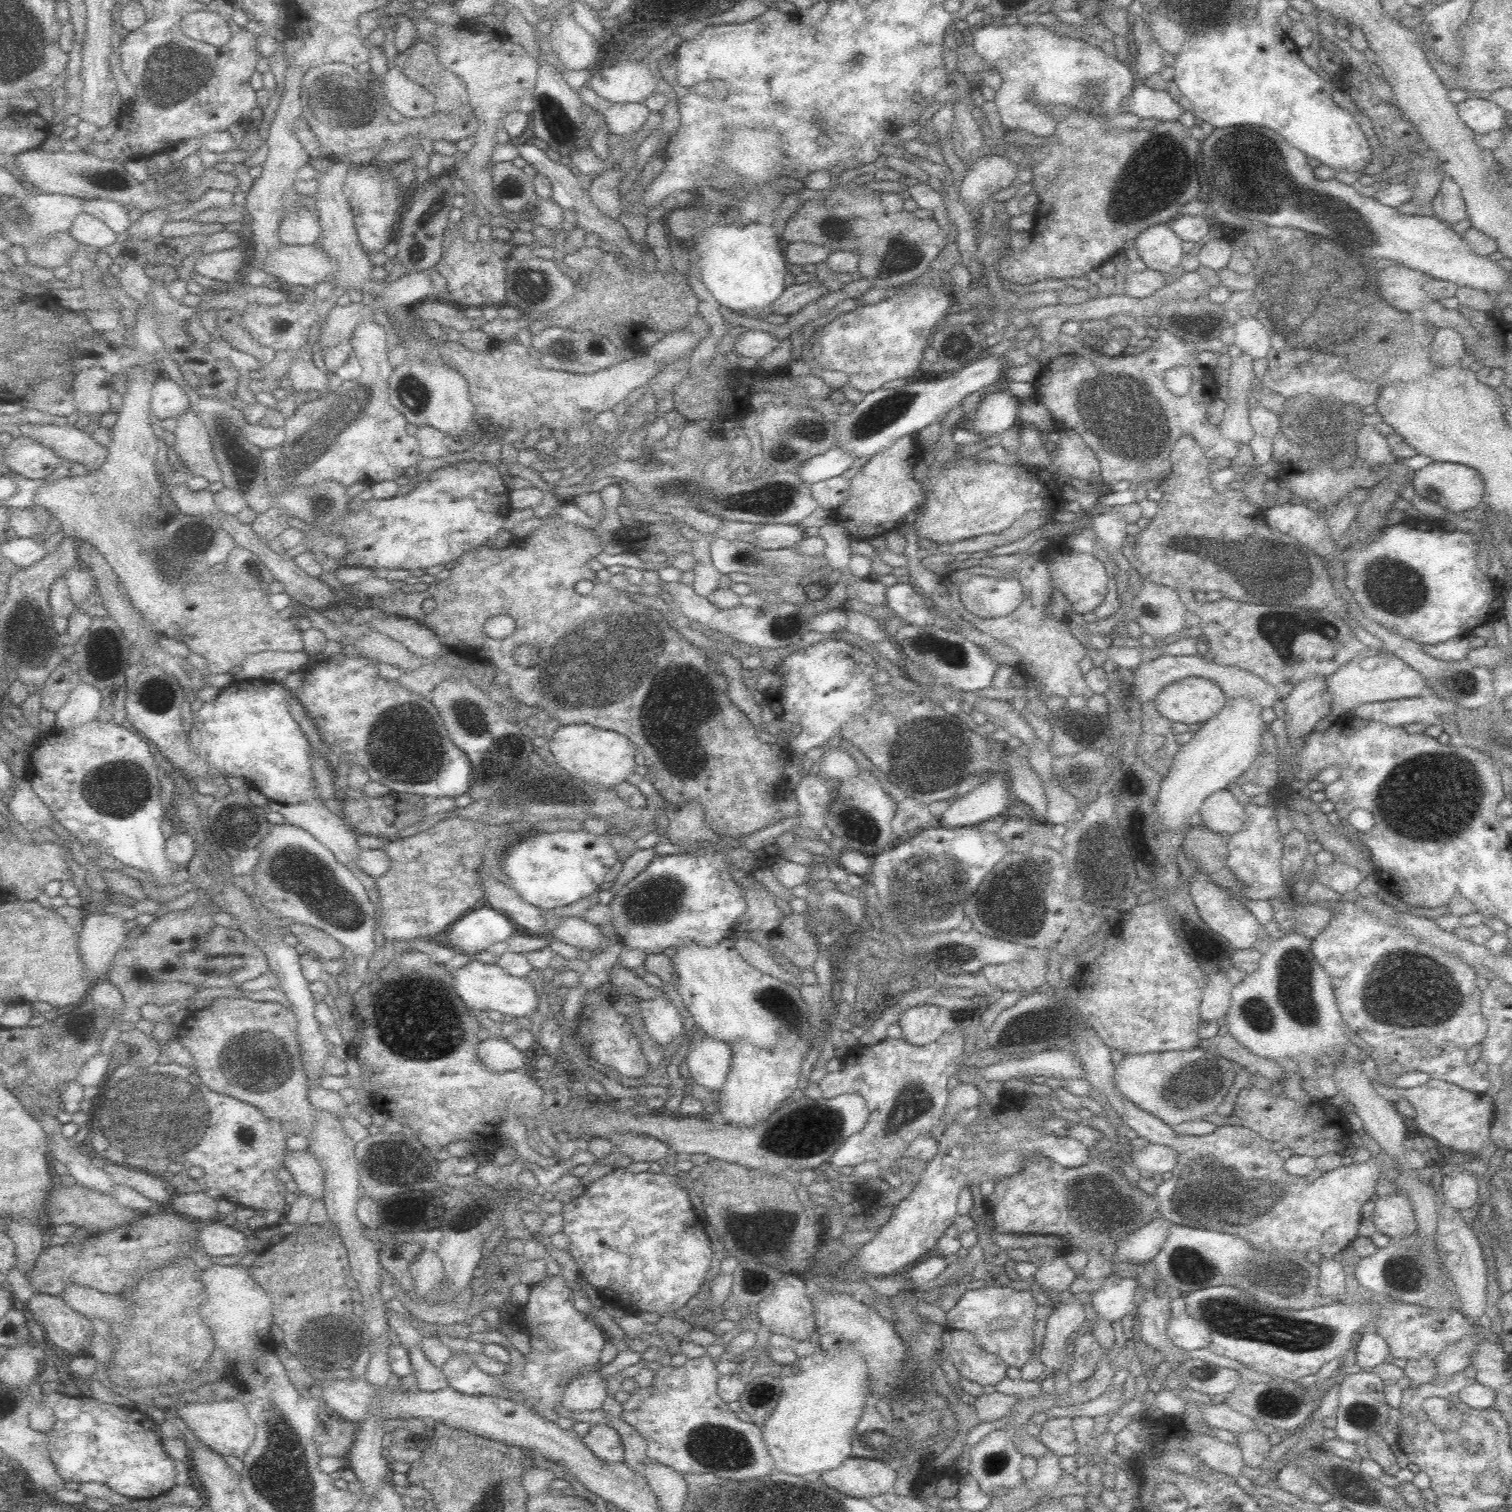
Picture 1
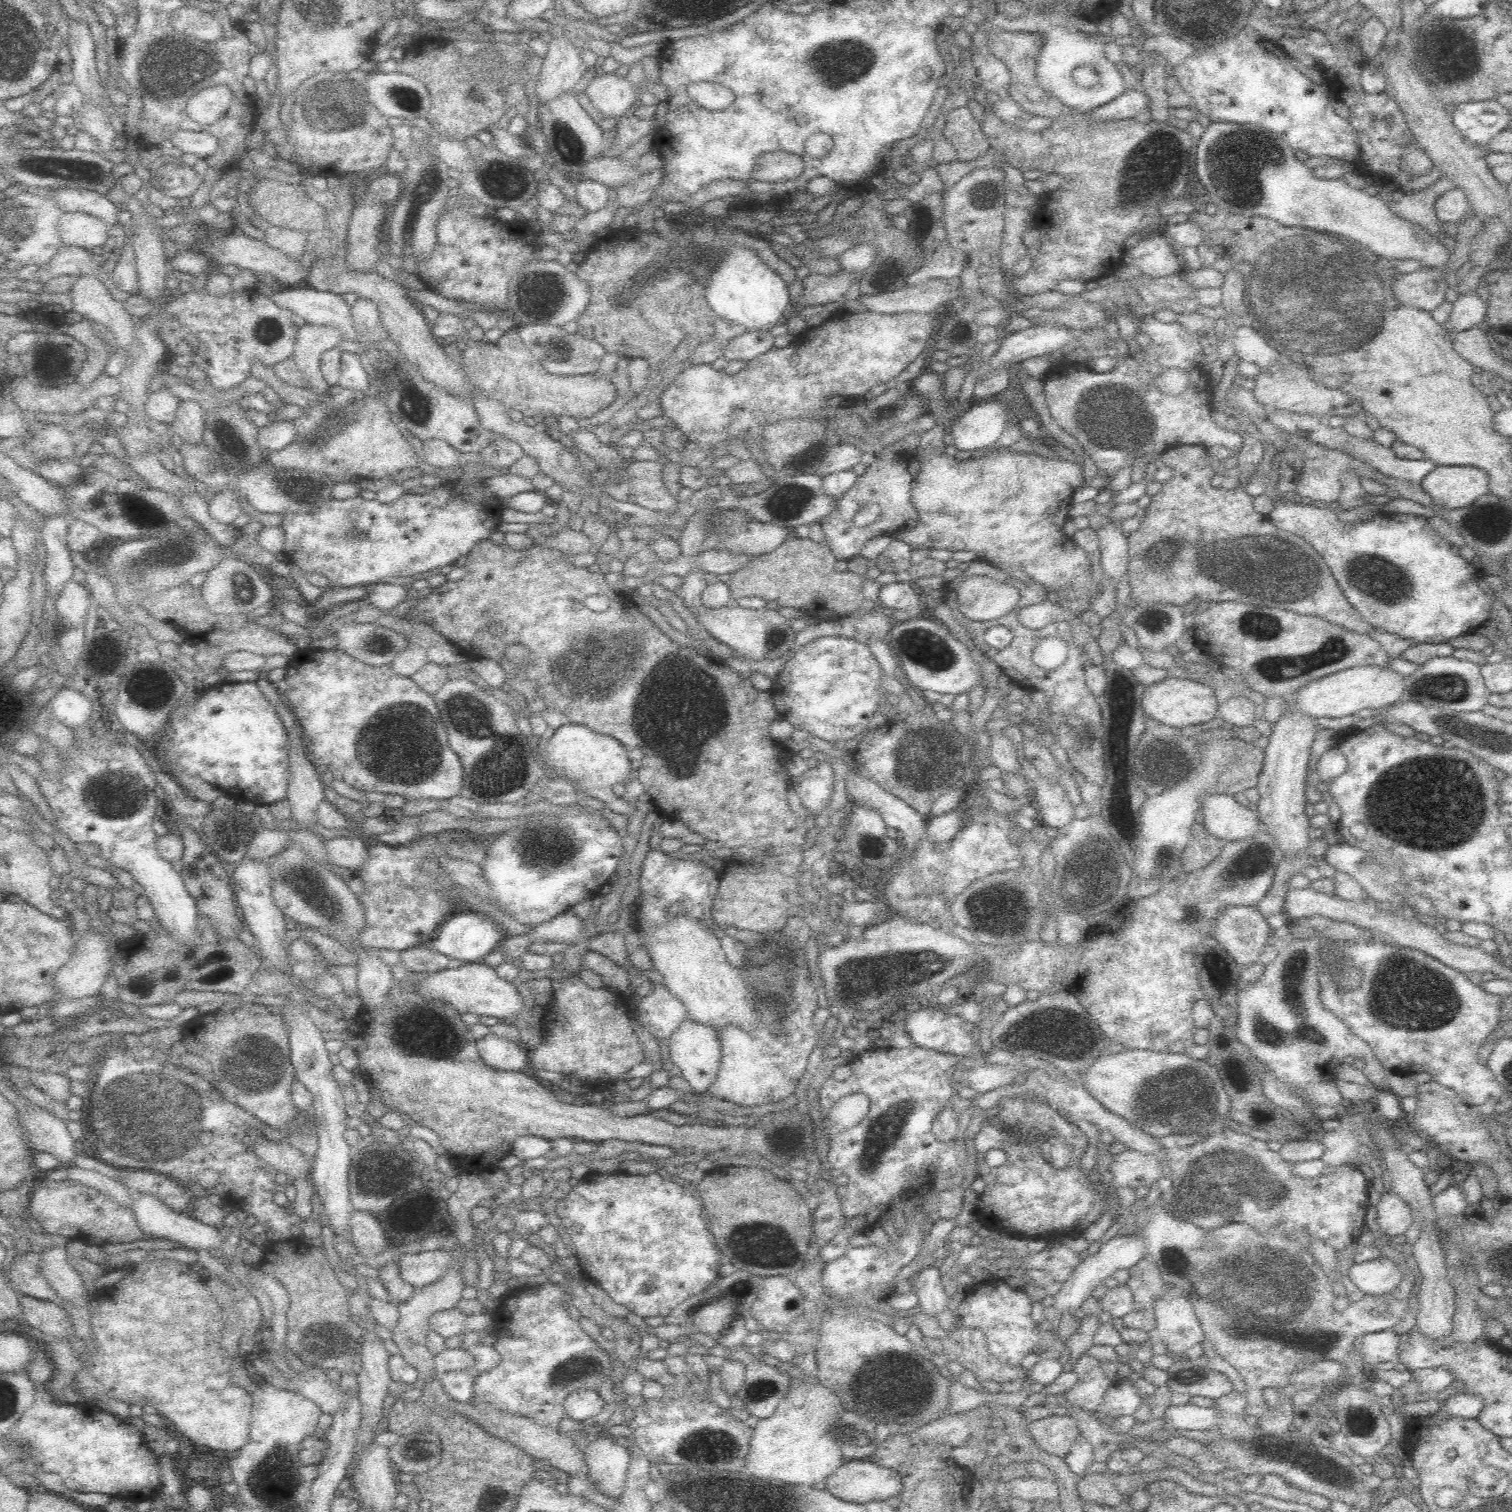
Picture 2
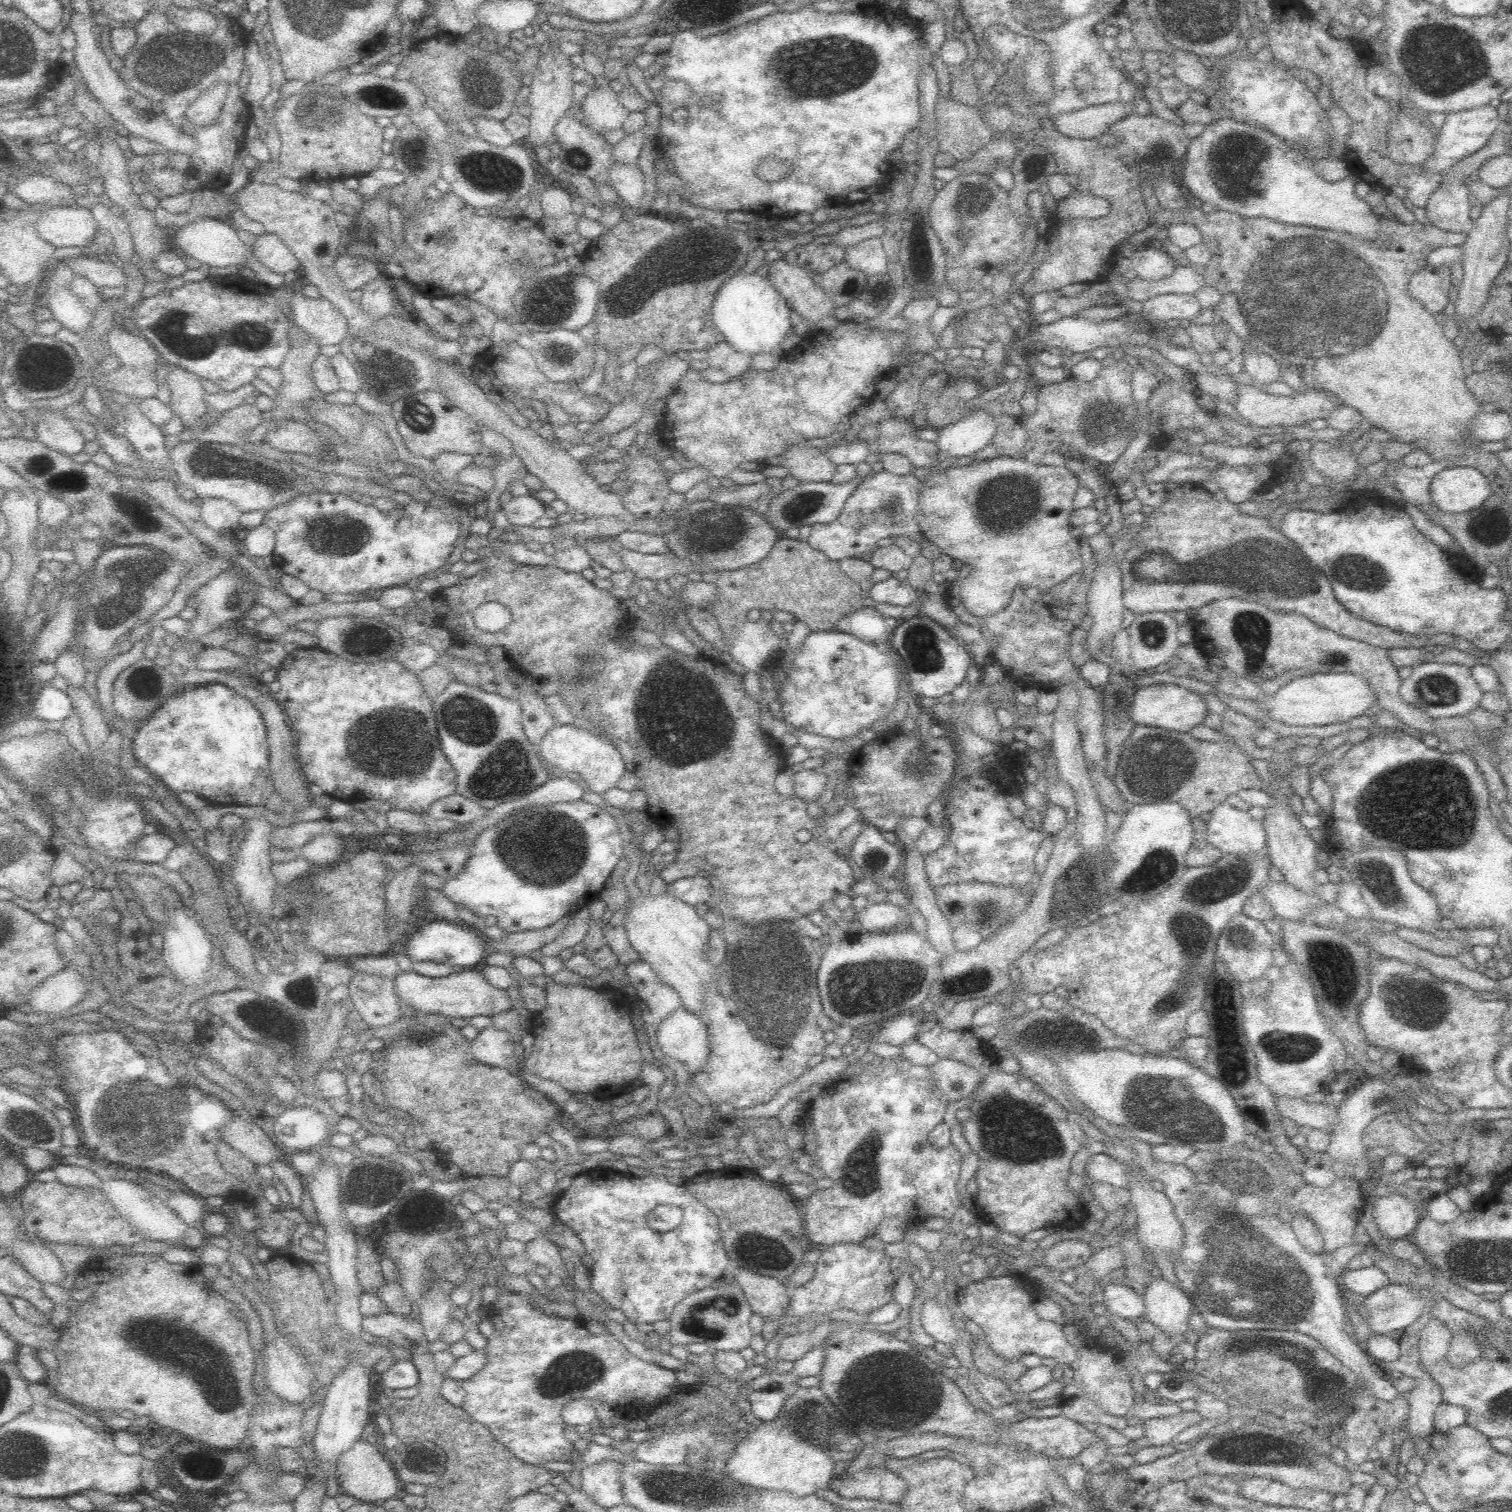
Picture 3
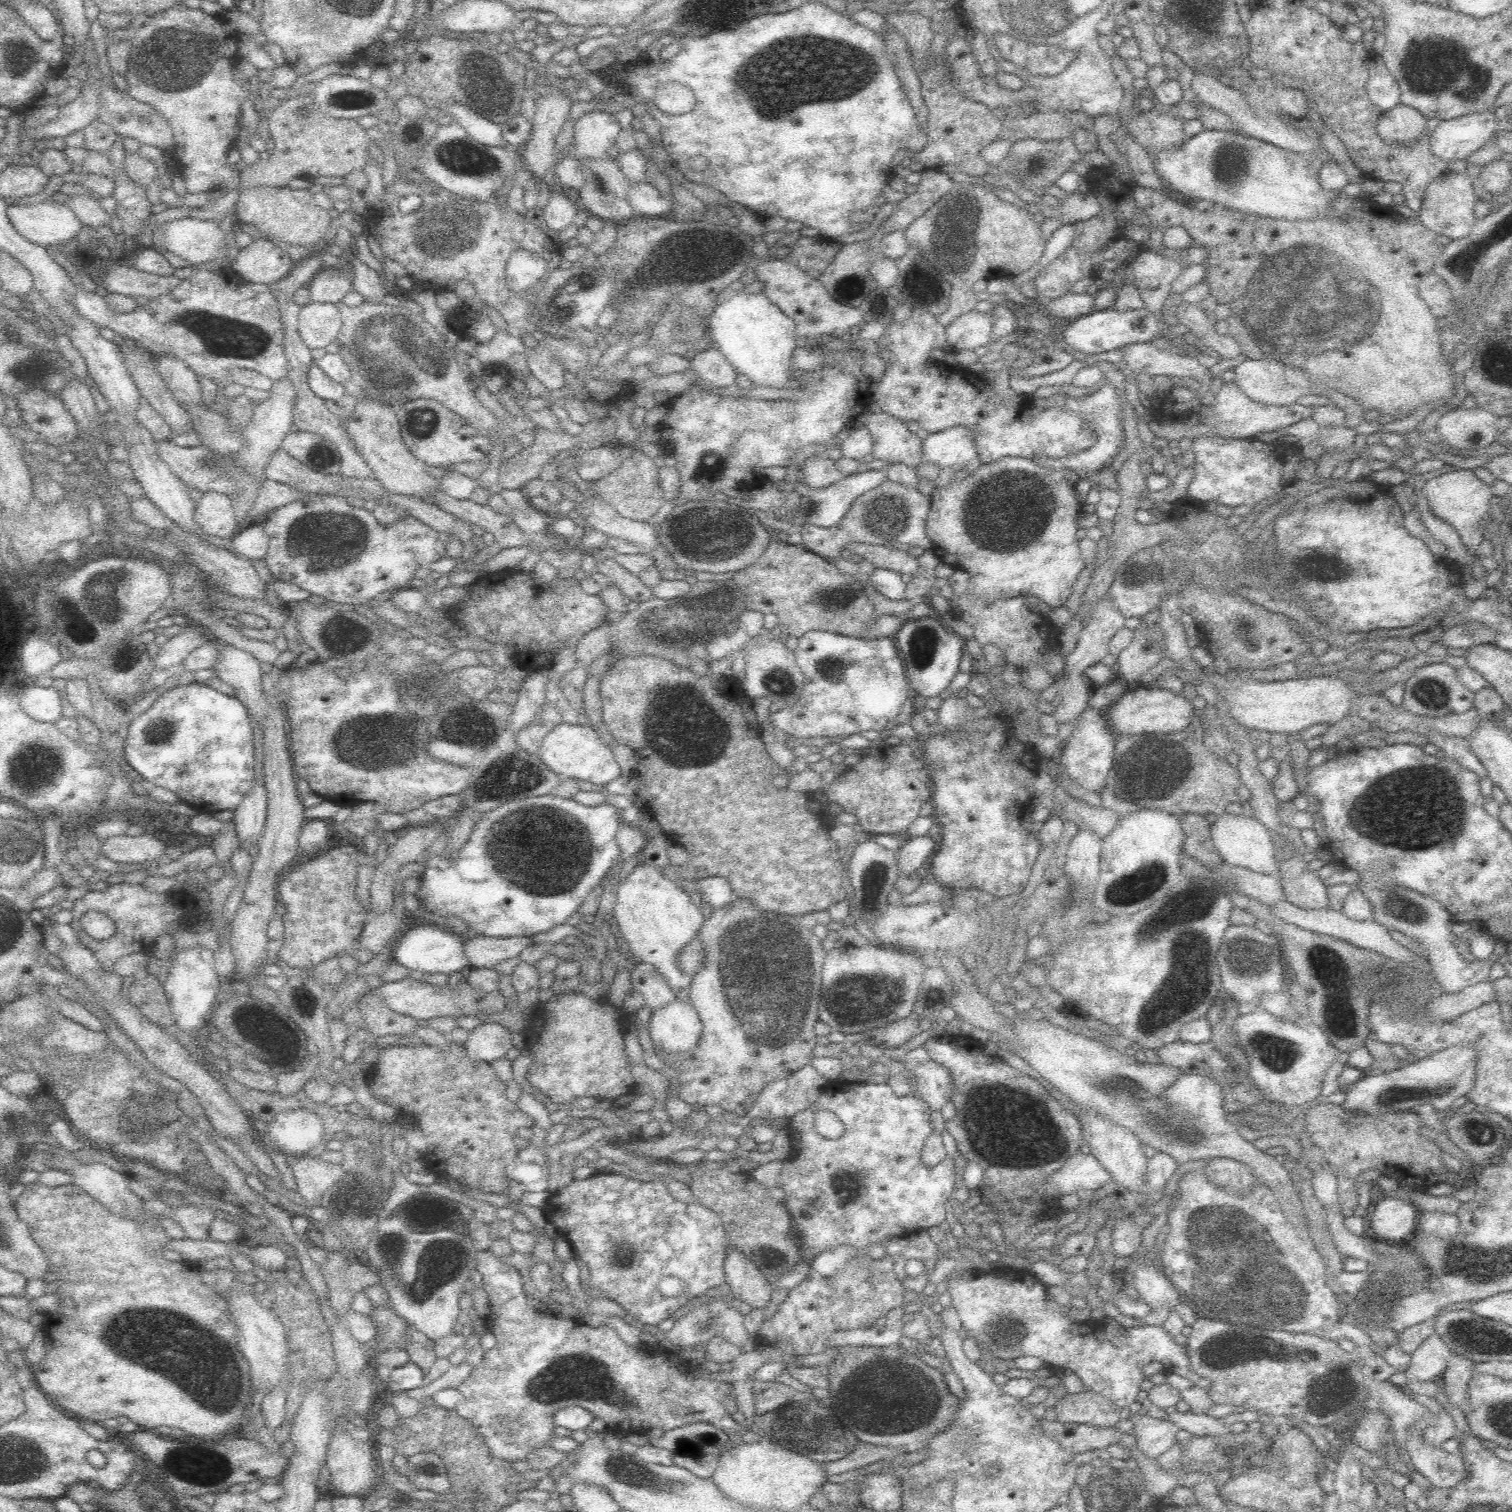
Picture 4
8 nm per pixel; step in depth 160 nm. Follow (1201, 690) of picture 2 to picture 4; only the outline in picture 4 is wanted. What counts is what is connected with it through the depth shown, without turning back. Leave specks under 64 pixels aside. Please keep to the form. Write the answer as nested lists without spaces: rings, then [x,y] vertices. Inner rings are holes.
[[[1142,684],[1130,692],[1124,694],[1115,700],[1114,706],[1108,712],[1107,720],[1113,732],[1117,736],[1132,737],[1146,733],[1164,733],[1172,734],[1186,730],[1193,721],[1195,709],[1192,707],[1192,701],[1186,700],[1184,696],[1180,696],[1179,689],[1170,686],[1172,690],[1168,692],[1166,686],[1146,686],[1142,688]]]

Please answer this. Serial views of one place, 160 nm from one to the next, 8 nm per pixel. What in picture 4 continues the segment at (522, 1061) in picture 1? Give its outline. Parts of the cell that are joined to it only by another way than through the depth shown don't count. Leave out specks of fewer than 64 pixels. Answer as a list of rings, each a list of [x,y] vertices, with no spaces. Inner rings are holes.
[[[487,1020],[470,1031],[465,1050],[471,1061],[492,1063],[504,1058],[512,1047],[512,1032],[505,1023]]]

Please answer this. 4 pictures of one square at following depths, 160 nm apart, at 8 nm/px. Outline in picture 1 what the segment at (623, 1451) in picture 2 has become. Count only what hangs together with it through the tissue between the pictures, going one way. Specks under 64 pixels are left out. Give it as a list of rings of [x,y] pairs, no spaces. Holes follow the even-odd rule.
[[[608,1423],[591,1425],[588,1433],[583,1435],[583,1443],[602,1461],[617,1463],[623,1460],[623,1446],[620,1435]]]

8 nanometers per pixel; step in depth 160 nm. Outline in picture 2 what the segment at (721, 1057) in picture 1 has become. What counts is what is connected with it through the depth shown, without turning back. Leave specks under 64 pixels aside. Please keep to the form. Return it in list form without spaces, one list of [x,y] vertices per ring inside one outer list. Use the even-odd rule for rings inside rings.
[[[688,1019],[684,1020],[666,1041],[675,1072],[686,1079],[690,1085],[689,1094],[704,1097],[708,1088],[714,1083],[720,1067],[718,1030],[708,1024],[700,1024]]]

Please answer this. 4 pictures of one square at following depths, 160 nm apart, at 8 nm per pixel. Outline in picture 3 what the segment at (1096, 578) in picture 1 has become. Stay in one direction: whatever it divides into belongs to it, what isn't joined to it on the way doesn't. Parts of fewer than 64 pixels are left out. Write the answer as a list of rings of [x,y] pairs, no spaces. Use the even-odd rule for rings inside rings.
[[[884,416],[880,421],[880,426],[878,426],[878,453],[900,453],[908,457],[908,461],[913,464],[915,468],[924,467],[929,472],[929,479],[922,485],[921,493],[919,494],[919,509],[917,512],[917,521],[919,524],[919,529],[921,530],[921,538],[925,539],[932,544],[936,544],[940,551],[944,555],[950,556],[953,560],[962,561],[964,565],[967,565],[972,570],[970,574],[962,579],[961,586],[959,588],[959,597],[962,602],[962,608],[965,612],[978,616],[979,618],[990,617],[992,614],[1004,611],[1004,608],[1010,604],[1014,588],[1028,588],[1028,586],[1034,586],[1034,588],[1040,588],[1042,590],[1043,602],[1045,604],[1052,604],[1052,606],[1064,607],[1066,609],[1077,607],[1082,610],[1087,603],[1087,593],[1091,584],[1080,584],[1077,590],[1066,600],[1062,601],[1060,599],[1054,599],[1053,590],[1057,586],[1060,586],[1062,583],[1066,582],[1068,578],[1074,576],[1074,574],[1082,574],[1083,570],[1086,568],[1086,565],[1080,561],[1080,552],[1078,539],[1072,537],[1070,533],[1072,525],[1069,522],[1070,513],[1074,512],[1073,500],[1078,490],[1078,474],[1072,473],[1065,466],[1049,466],[1042,464],[1034,464],[1026,461],[1026,459],[1012,458],[1007,456],[999,455],[997,458],[992,458],[990,460],[974,460],[972,464],[968,466],[958,466],[952,468],[949,466],[936,466],[933,464],[936,460],[942,458],[940,452],[938,452],[938,447],[934,441],[924,441],[918,437],[917,429],[908,423],[907,419],[902,419],[900,417],[894,416]]]

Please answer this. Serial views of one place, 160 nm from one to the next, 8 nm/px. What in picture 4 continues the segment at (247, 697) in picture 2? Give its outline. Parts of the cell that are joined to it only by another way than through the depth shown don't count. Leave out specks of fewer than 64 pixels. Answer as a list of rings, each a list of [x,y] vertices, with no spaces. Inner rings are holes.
[[[198,682],[178,684],[159,695],[152,707],[134,718],[128,726],[128,736],[124,740],[128,764],[142,779],[174,792],[196,812],[212,814],[238,808],[242,798],[254,788],[256,782],[251,716],[248,716],[244,704],[238,698]]]

